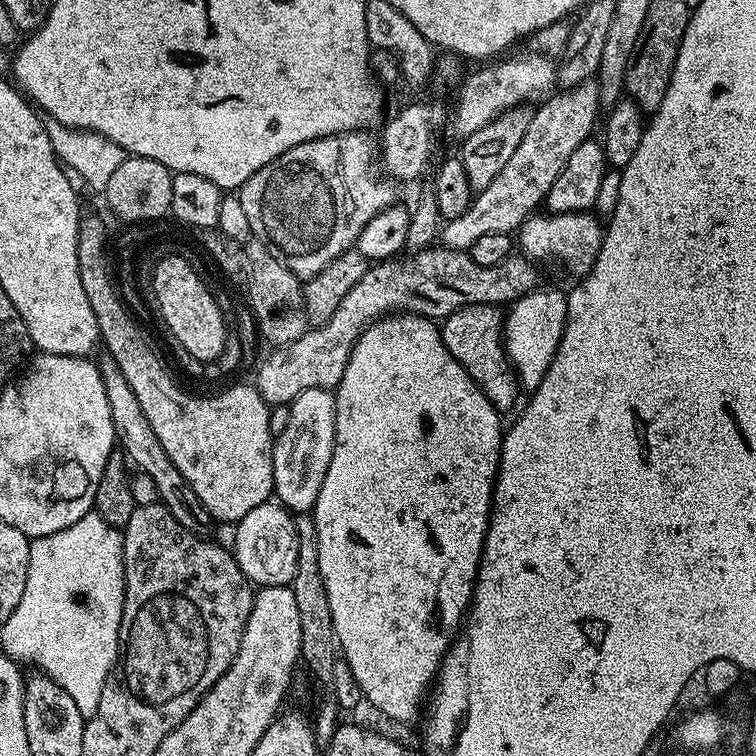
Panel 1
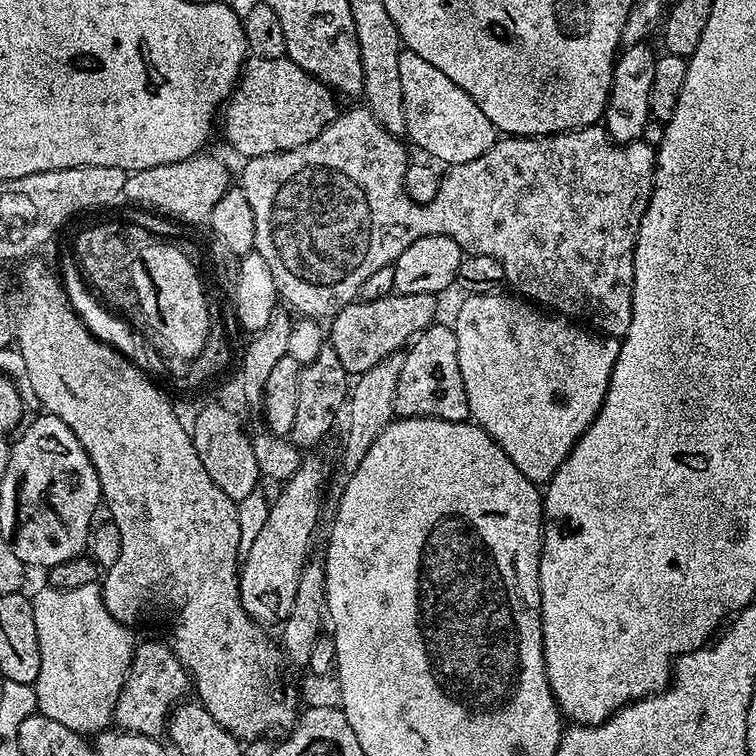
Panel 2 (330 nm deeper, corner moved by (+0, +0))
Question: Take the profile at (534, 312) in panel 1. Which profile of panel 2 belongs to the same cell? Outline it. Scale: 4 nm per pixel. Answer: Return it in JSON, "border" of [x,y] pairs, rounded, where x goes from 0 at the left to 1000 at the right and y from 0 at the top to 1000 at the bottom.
{"border":[[[656,386],[615,390],[608,409],[603,413],[601,433],[603,437],[606,489],[611,495],[611,511],[616,516],[619,549],[634,566],[643,569],[643,574],[648,574],[652,585],[672,602],[675,611],[680,611],[680,616],[685,616],[685,622],[690,622],[690,627],[696,627],[696,632],[701,632],[705,638],[722,638],[738,622],[738,616],[743,616],[743,611],[751,604],[754,595],[766,585],[767,575],[783,562],[791,542],[798,537],[807,505],[807,495],[812,489],[812,479],[820,467],[820,450],[812,444],[790,442],[776,433],[772,433],[774,435],[766,434],[769,431],[766,427],[743,417],[731,415],[729,411],[716,410],[681,390],[661,390]]]}

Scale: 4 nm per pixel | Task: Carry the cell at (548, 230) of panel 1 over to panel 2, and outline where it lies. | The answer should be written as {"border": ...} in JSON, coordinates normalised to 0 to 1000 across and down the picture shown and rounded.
{"border":[[[475,142],[463,144],[456,153],[455,149],[446,152],[444,157],[431,167],[431,172],[421,177],[421,183],[389,198],[335,206],[321,213],[323,229],[315,238],[315,247],[325,257],[331,278],[336,278],[336,331],[347,336],[347,341],[357,352],[357,362],[362,362],[362,378],[374,401],[377,397],[384,406],[393,407],[396,417],[402,421],[438,421],[475,393],[479,373],[484,373],[489,362],[521,351],[528,337],[544,321],[560,312],[594,312],[610,327],[614,336],[643,336],[648,341],[659,341],[659,347],[664,347],[668,372],[673,377],[677,374],[677,384],[694,396],[757,423],[772,421],[784,435],[792,437],[798,443],[816,447],[829,443],[836,425],[837,331],[841,328],[847,290],[862,261],[862,242],[868,229],[866,194],[849,184],[832,190],[811,190],[792,163],[782,164],[778,169],[763,169],[761,175],[734,175],[730,180],[672,180],[657,184],[651,194],[626,213],[597,218],[586,229],[579,257],[574,257],[569,267],[549,270],[534,255],[534,224],[540,221],[542,208],[534,202],[530,187],[516,179],[499,161],[487,142]]]}

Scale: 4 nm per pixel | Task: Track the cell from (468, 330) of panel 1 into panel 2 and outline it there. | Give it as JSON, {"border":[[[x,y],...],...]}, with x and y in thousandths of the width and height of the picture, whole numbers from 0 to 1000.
{"border":[[[573,426],[554,440],[538,456],[533,467],[532,492],[526,495],[526,508],[521,511],[520,546],[532,550],[573,550],[586,556],[619,556],[619,533],[616,516],[611,511],[611,495],[606,489],[606,466],[602,433],[593,434],[583,426]]]}

